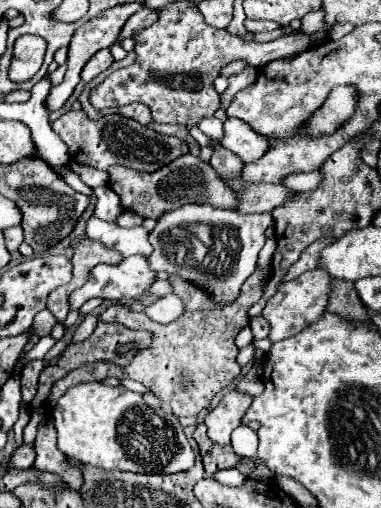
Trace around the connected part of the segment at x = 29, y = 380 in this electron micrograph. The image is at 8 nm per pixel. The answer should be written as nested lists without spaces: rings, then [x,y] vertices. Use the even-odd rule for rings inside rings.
[[[32,360],[22,368],[22,406],[30,404],[30,400],[36,396],[38,374],[42,368],[44,368],[42,360]]]

